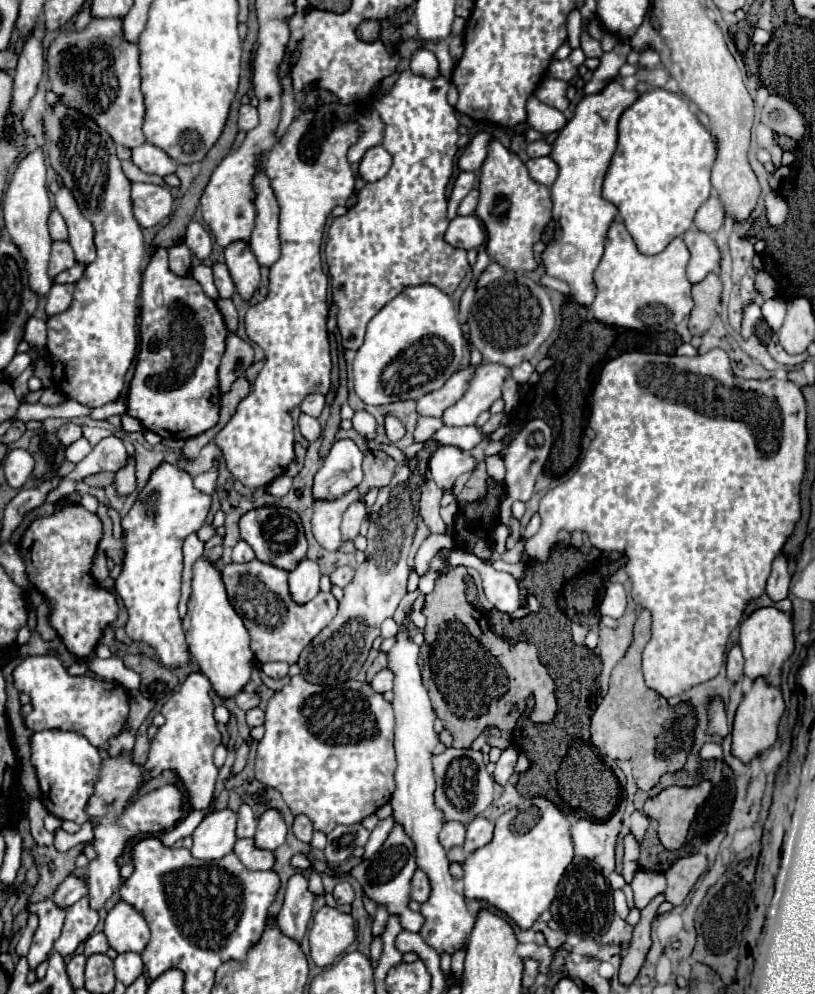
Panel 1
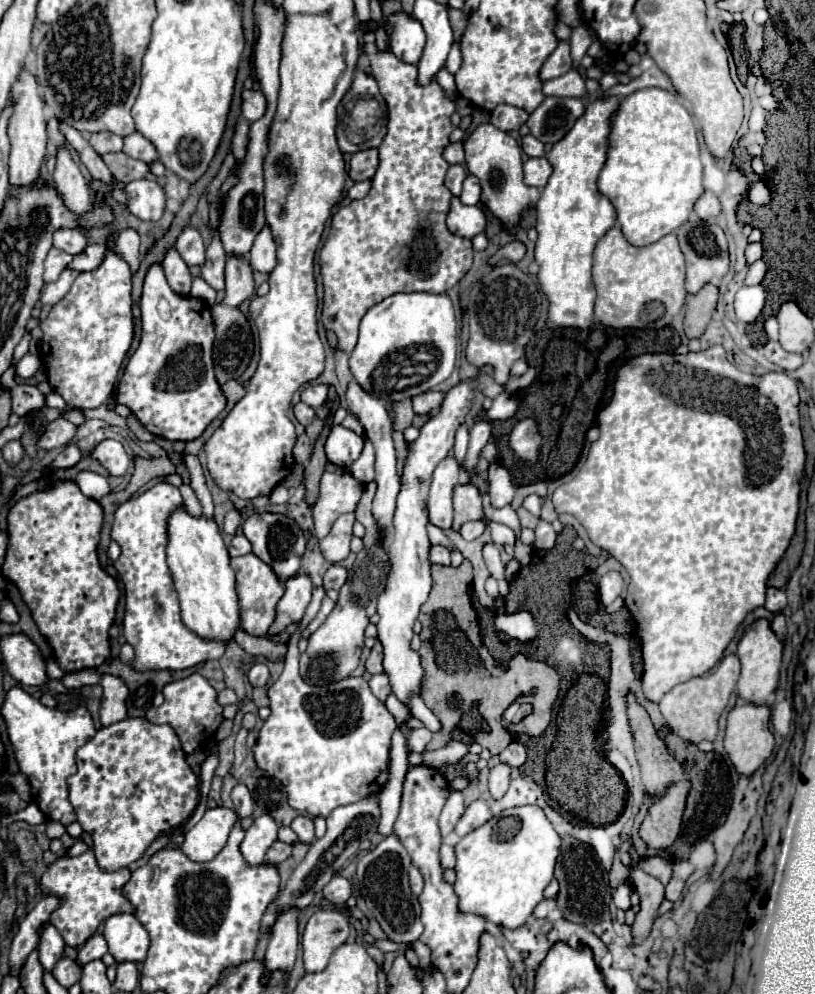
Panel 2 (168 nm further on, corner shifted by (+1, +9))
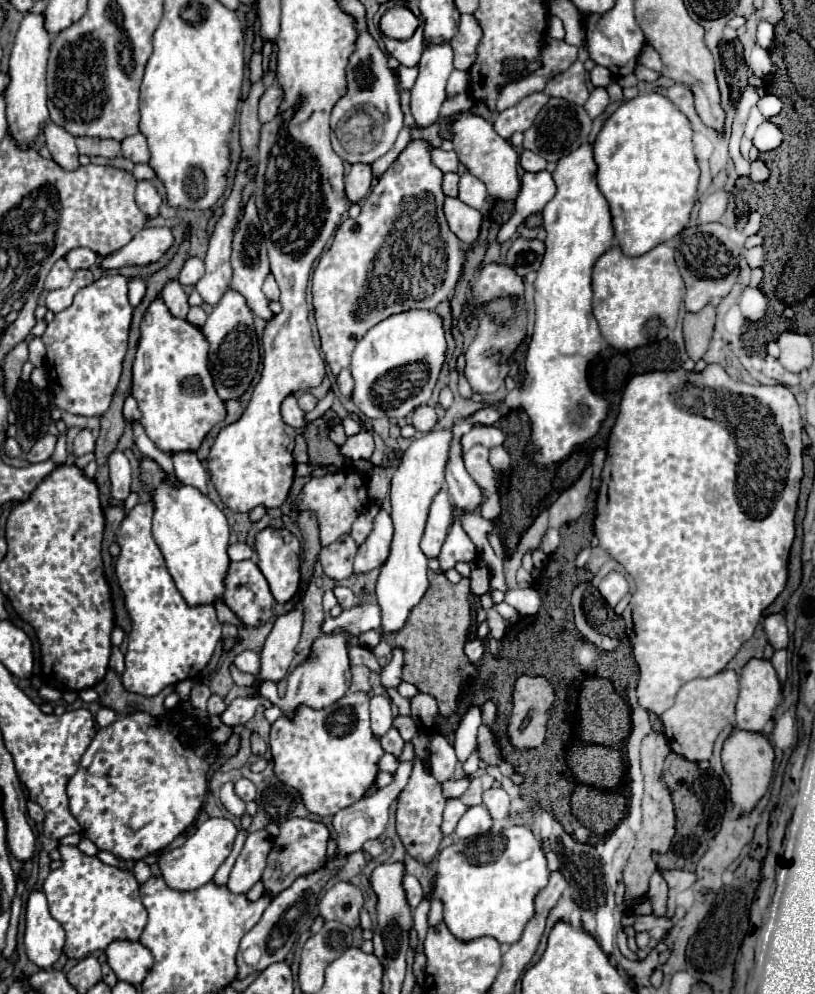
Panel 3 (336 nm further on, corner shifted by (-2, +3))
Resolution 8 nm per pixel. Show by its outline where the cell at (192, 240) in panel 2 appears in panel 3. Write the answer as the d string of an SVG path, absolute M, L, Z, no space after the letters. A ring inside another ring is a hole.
M191 257L191 259L185 261L185 265L183 265L181 273L179 273L179 283L181 283L183 287L195 285L195 283L203 277L203 273L205 273L203 261L197 259L197 257Z

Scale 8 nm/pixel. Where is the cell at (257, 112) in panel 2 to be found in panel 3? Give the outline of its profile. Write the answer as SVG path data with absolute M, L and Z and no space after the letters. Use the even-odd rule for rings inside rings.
M279 85L269 87L269 89L263 93L261 101L259 101L259 121L261 121L261 123L271 121L271 119L277 115L277 109L279 109L281 101L283 101L283 89L281 89Z

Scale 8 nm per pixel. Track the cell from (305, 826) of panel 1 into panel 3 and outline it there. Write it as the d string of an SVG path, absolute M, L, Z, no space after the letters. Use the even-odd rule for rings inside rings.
M293 817L293 819L283 821L279 825L279 835L271 839L271 853L267 857L267 867L265 867L263 877L261 877L265 893L269 897L275 897L283 889L291 887L291 883L295 879L323 869L323 865L327 863L327 843L329 843L329 839L331 839L329 829L319 821L301 819L301 817Z

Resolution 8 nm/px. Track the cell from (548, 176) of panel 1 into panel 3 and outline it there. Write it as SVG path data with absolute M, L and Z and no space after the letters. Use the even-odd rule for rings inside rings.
M549 171L539 173L525 173L521 179L521 191L515 199L515 213L513 217L501 227L497 241L507 241L515 229L533 213L541 213L547 201L551 201L555 195L555 183Z

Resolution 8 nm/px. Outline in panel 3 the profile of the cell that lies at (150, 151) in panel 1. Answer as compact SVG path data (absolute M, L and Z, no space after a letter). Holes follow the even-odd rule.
M143 133L125 137L121 141L121 155L125 159L131 159L133 163L149 163L149 149L147 149L147 139Z

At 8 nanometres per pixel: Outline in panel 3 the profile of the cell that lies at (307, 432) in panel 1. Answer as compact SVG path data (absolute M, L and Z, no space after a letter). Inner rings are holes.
M287 395L287 397L283 399L281 417L283 417L283 421L285 421L289 427L295 427L295 429L303 429L303 427L305 427L305 419L303 419L305 413L299 409L295 395Z

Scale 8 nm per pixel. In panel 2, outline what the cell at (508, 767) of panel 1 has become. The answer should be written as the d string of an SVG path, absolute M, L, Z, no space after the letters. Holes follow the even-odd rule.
M498 763L496 767L490 769L488 785L490 785L490 793L494 799L500 799L508 791L508 783L510 783L510 765L508 763Z

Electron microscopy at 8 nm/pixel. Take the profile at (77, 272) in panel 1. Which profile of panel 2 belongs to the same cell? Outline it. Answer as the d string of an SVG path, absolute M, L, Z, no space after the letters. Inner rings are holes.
M88 245L80 255L74 255L68 267L74 271L92 271L102 263L104 253L106 253L104 245Z

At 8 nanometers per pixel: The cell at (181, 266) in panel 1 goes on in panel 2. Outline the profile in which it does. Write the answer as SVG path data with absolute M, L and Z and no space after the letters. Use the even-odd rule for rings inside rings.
M172 247L172 251L168 251L168 255L162 261L168 285L178 293L178 295L190 295L190 283L192 283L192 275L188 271L186 261L180 257L180 253Z

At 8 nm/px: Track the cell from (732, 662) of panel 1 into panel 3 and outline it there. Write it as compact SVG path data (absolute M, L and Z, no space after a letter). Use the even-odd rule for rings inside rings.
M721 671L713 677L693 679L689 683L685 683L679 689L673 707L661 715L661 721L665 727L663 735L665 735L671 751L677 755L683 755L687 761L693 761L693 763L711 759L713 743L715 743L717 735L725 729L725 725L733 723L737 687L739 687L739 677L735 671Z

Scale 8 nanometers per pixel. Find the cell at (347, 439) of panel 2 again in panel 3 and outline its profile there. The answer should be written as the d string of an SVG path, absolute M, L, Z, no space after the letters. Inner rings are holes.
M361 431L345 441L345 445L341 447L341 455L353 461L359 461L359 459L369 459L373 455L373 449L375 449L373 435L367 431Z

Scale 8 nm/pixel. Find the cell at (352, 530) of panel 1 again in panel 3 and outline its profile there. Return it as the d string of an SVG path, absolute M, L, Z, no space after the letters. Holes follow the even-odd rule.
M343 535L329 547L323 547L319 553L319 561L327 577L341 581L353 573L353 557L357 553L357 545L351 535Z

